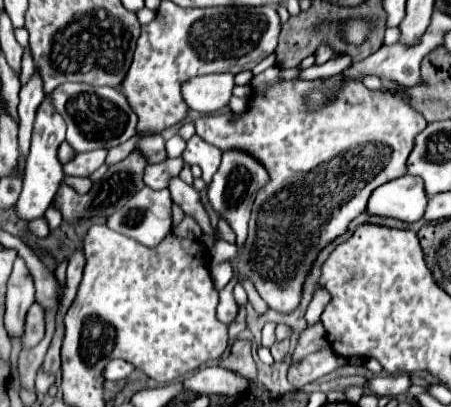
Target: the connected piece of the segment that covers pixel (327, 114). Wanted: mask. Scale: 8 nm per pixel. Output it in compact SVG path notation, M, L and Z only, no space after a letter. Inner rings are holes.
M344 75L322 77L314 81L280 81L262 93L252 93L246 111L238 117L234 113L204 115L194 122L196 134L216 145L222 151L238 149L252 155L268 171L268 183L258 191L252 213L262 213L250 219L248 239L244 247L218 241L210 249L210 267L230 261L234 277L232 285L246 277L254 283L260 297L270 309L278 313L292 313L302 301L304 281L318 257L318 253L330 245L336 237L348 231L352 219L356 219L368 201L368 195L386 181L404 175L404 163L412 151L414 137L426 127L426 119L406 99L390 89L368 89L358 79L346 79ZM318 87L332 91L334 99L322 109L308 111L306 99Z

